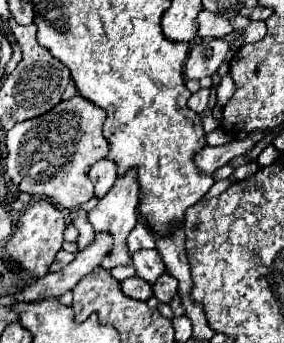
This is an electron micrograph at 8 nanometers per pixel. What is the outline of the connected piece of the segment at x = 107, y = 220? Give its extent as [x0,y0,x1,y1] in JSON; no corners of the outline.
[87,173,139,269]

